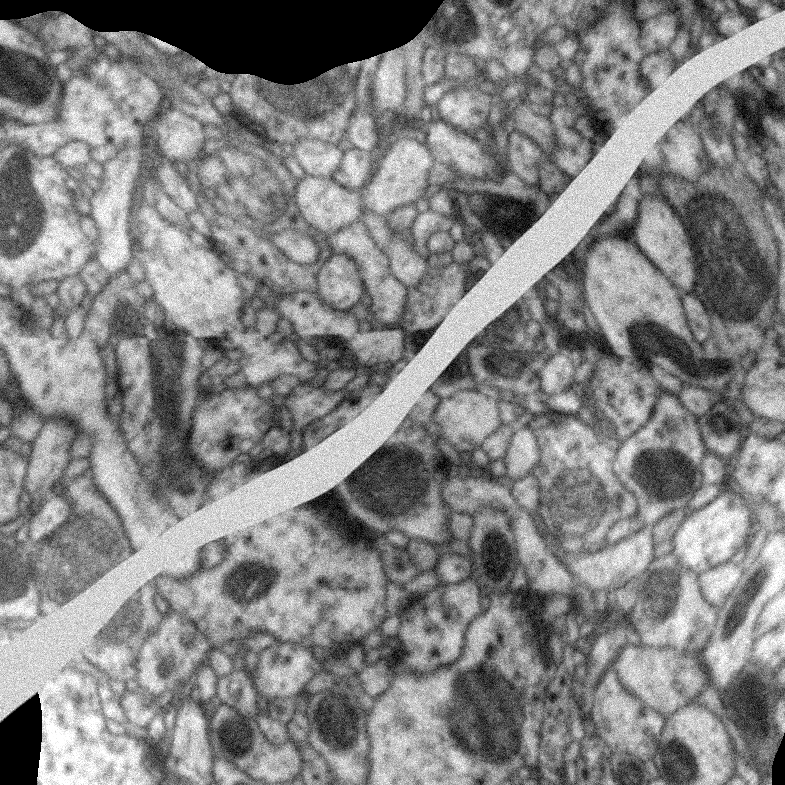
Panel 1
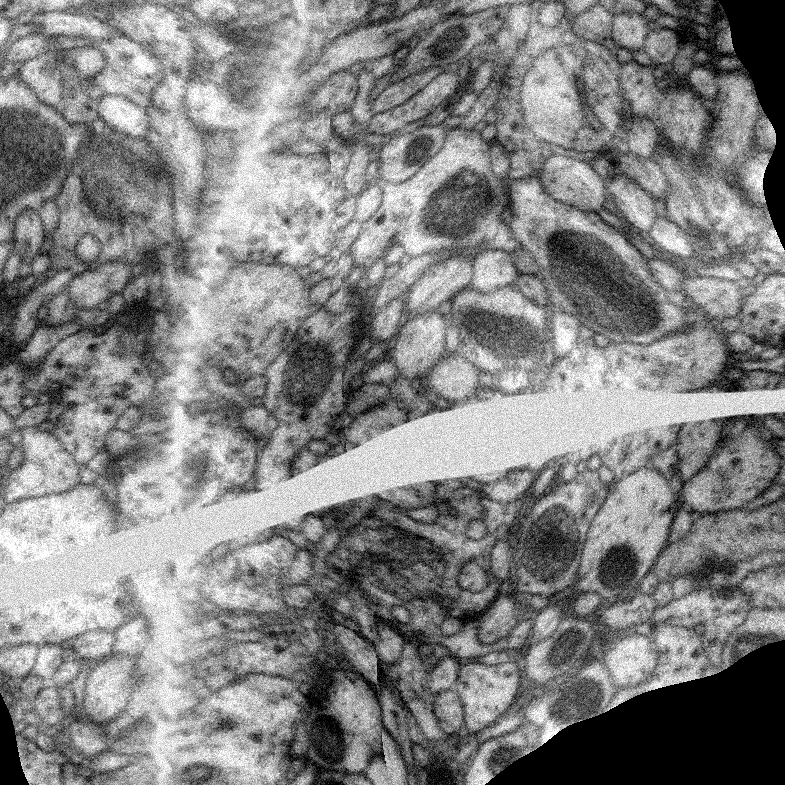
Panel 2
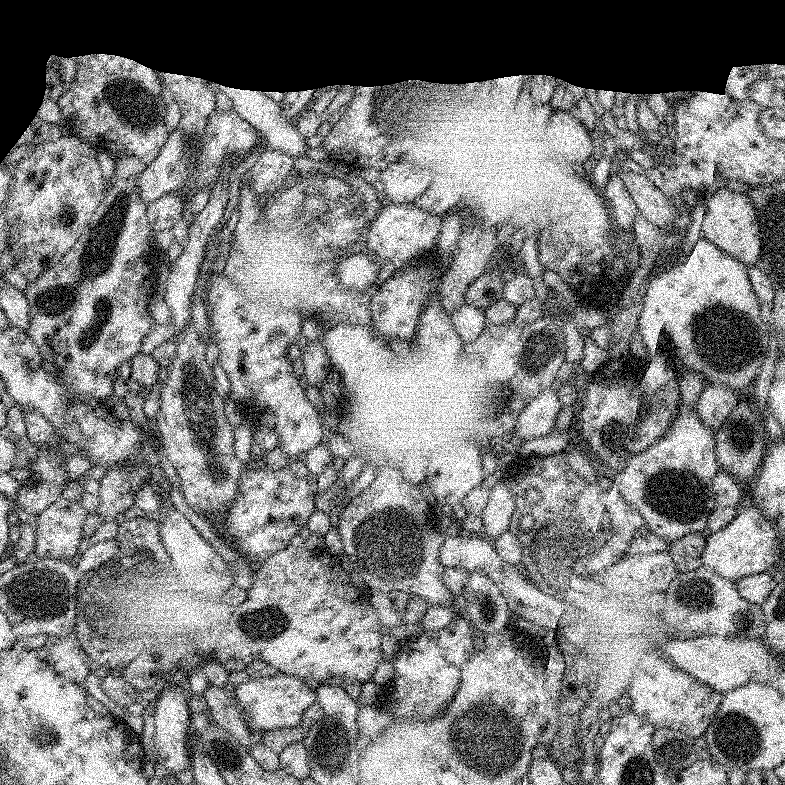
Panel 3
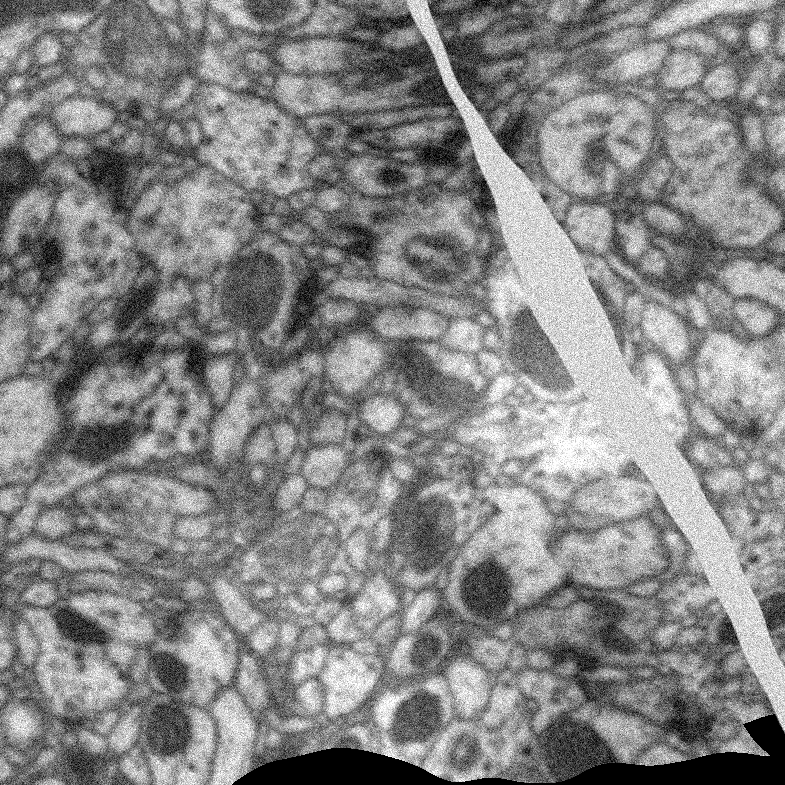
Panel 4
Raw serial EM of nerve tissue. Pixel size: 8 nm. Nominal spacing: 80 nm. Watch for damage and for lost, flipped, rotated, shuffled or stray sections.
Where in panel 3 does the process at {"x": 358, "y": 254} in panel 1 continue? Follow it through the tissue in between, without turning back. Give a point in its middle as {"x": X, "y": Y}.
{"x": 439, "y": 353}

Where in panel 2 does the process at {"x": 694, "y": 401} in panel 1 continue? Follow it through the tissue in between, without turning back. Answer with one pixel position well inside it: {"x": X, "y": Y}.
{"x": 547, "y": 619}

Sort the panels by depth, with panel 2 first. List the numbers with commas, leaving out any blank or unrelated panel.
2, 4, 3, 1

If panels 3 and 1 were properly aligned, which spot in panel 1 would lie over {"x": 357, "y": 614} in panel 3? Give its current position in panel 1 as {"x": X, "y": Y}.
{"x": 353, "y": 561}

